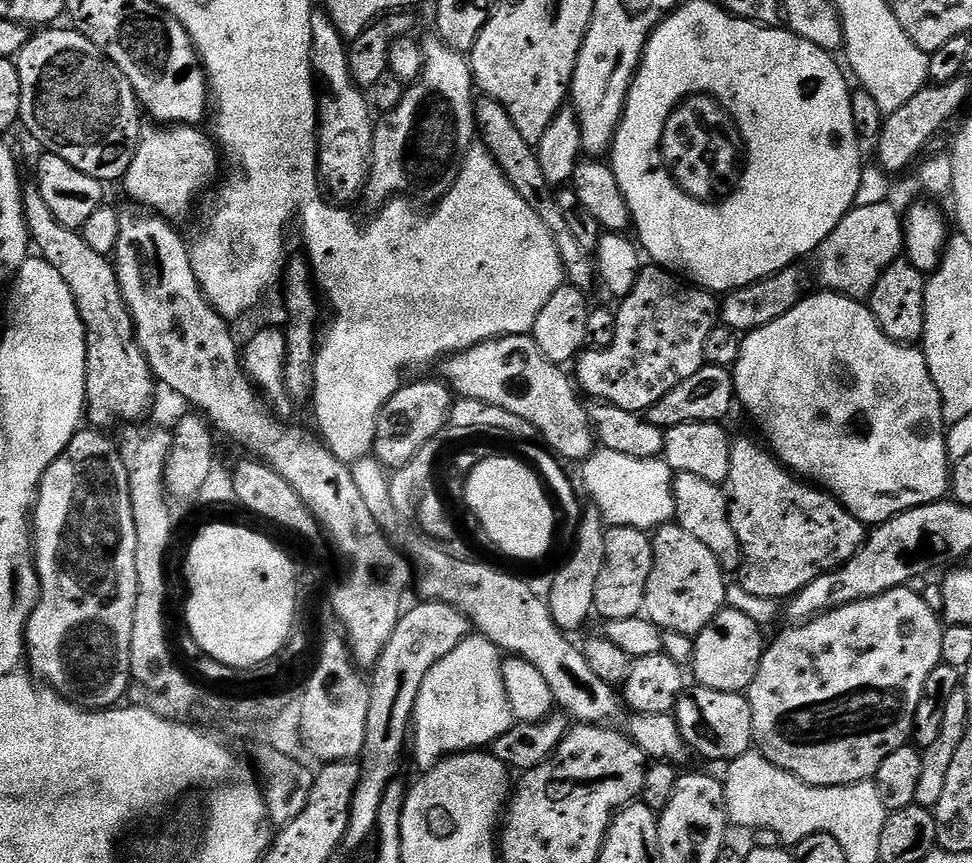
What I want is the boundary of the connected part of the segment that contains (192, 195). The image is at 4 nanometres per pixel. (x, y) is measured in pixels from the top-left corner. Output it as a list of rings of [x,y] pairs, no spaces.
[[[189,124],[152,126],[149,132],[141,131],[134,162],[130,162],[122,181],[125,194],[141,204],[141,209],[169,222],[186,219],[196,199],[213,187],[212,179],[222,172],[222,156],[213,137],[200,131],[204,130]]]

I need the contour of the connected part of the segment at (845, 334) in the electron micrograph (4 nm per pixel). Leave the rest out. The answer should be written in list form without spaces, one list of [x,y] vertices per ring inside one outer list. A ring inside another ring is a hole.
[[[820,290],[817,296],[805,295],[786,314],[782,314],[782,318],[774,318],[774,322],[755,328],[741,339],[740,353],[731,374],[734,396],[739,407],[741,404],[752,415],[752,420],[760,427],[772,455],[789,472],[835,496],[844,509],[861,524],[884,524],[900,512],[945,499],[950,488],[950,461],[944,441],[946,421],[944,412],[940,409],[940,396],[926,366],[926,358],[919,347],[894,343],[878,326],[867,303],[827,290]]]

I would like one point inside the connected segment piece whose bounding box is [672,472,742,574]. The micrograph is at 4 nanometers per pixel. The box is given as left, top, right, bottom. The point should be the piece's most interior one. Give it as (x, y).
(701, 507)

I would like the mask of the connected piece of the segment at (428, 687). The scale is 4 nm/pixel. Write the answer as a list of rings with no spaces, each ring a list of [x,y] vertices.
[[[469,634],[429,670],[422,682],[422,690],[418,690],[410,729],[410,750],[412,746],[412,756],[420,770],[430,769],[447,756],[455,756],[458,752],[487,749],[499,736],[506,734],[506,730],[512,728],[514,721],[502,682],[501,663],[502,653],[499,648],[495,648],[484,636]]]

